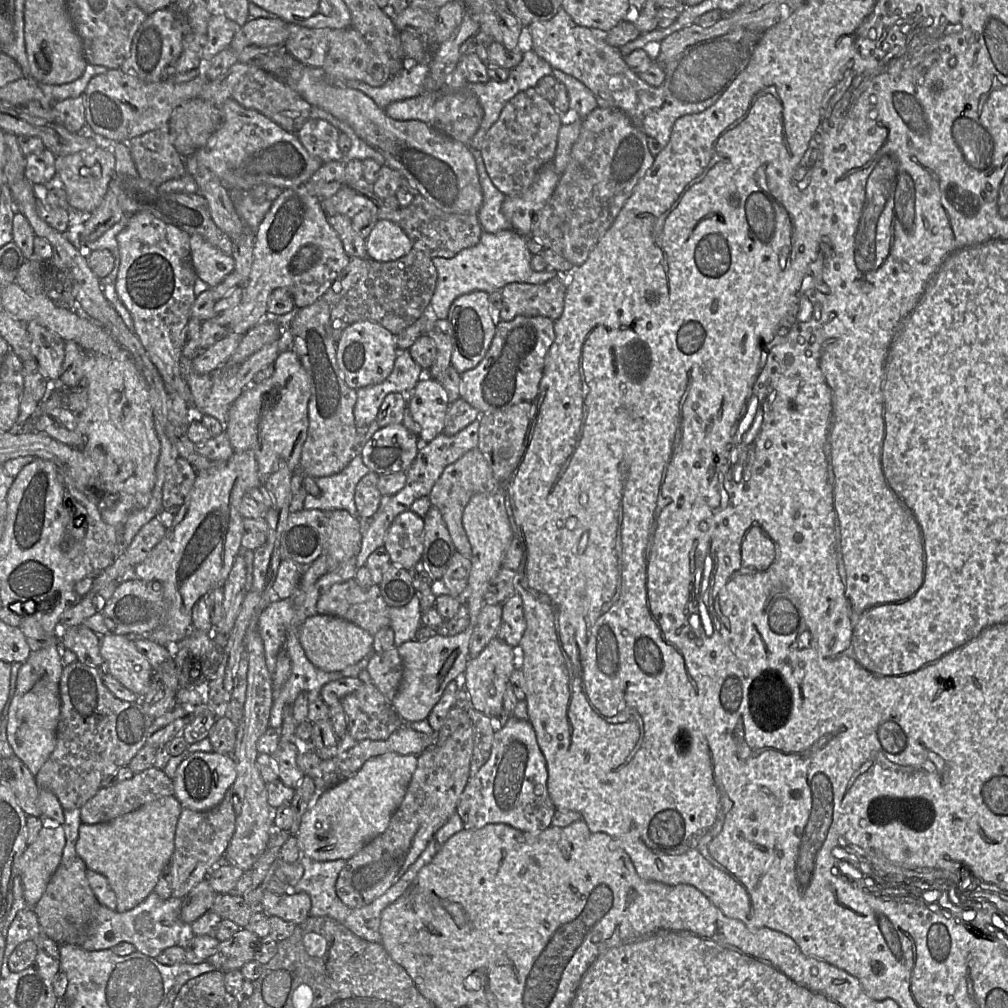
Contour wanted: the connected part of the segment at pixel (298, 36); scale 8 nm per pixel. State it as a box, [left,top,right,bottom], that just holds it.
[285,24,328,68]

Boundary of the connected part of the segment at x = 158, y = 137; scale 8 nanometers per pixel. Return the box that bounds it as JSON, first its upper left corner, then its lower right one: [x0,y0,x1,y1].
[127,129,187,186]

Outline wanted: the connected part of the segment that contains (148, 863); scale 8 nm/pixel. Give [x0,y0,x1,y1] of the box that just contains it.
[77,796,182,912]

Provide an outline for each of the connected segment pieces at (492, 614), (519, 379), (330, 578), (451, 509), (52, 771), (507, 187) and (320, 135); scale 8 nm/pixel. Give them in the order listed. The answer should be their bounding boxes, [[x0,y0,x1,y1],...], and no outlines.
[[469,604,502,658],[460,316,554,413],[258,558,358,673],[428,448,504,558],[35,662,153,810],[480,88,563,197],[297,119,344,164]]

